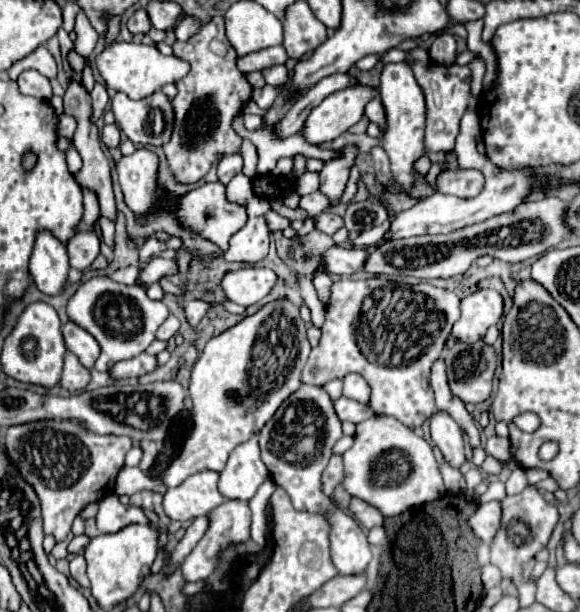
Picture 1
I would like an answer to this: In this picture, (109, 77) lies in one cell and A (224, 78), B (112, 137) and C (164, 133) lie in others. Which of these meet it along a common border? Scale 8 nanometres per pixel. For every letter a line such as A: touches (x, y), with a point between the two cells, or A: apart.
A: touches (183, 61)
B: apart
C: touches (139, 98)

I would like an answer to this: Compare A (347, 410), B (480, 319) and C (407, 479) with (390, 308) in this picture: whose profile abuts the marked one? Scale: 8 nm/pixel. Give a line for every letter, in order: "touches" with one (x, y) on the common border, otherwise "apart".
A: touches (371, 409)
B: touches (457, 320)
C: touches (398, 420)

